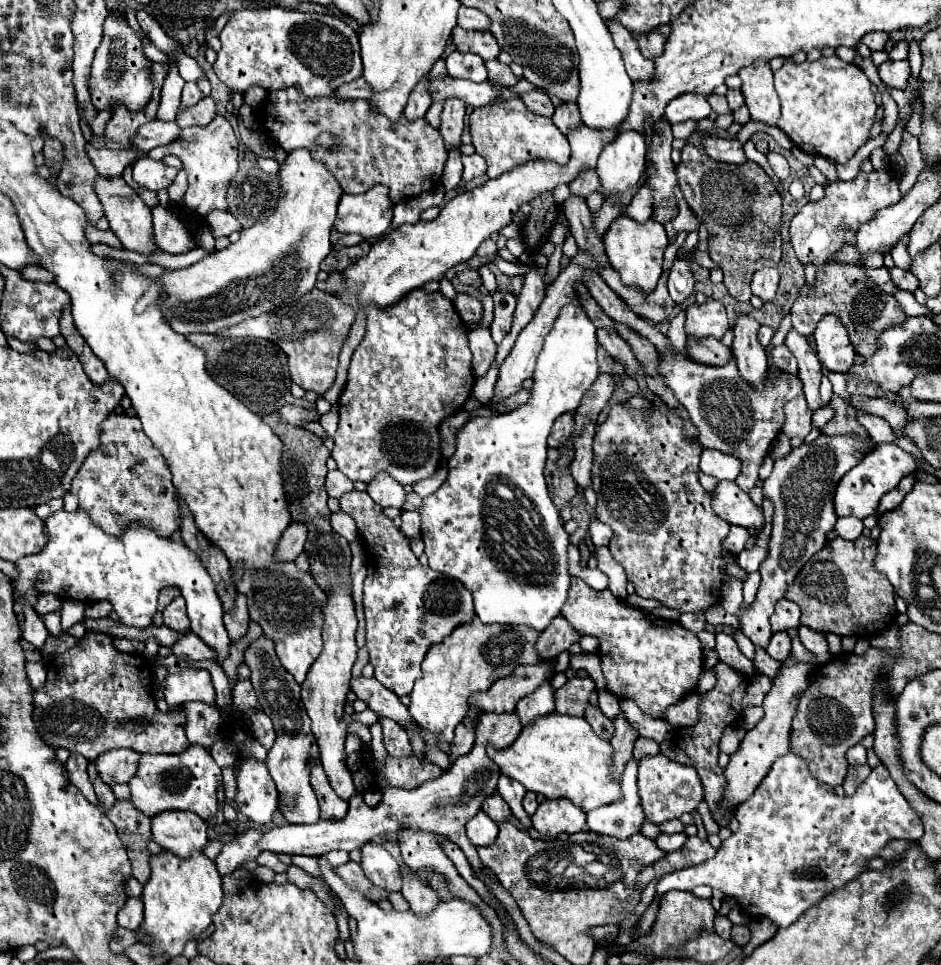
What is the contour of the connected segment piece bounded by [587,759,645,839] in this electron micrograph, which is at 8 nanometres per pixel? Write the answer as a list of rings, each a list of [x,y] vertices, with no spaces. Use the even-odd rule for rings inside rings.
[[[629,759],[623,777],[623,799],[617,805],[603,805],[587,813],[587,829],[599,835],[609,835],[617,839],[627,839],[639,833],[645,815],[641,813],[637,797],[637,761]]]

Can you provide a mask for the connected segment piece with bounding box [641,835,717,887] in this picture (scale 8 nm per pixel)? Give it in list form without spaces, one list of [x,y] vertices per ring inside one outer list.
[[[697,835],[689,837],[679,851],[673,851],[669,857],[665,857],[665,861],[657,861],[657,865],[651,865],[649,869],[645,869],[645,873],[641,873],[641,885],[645,887],[655,877],[661,877],[671,871],[685,869],[691,865],[699,865],[707,859],[713,859],[715,853],[717,851],[711,847],[709,841],[703,841]]]

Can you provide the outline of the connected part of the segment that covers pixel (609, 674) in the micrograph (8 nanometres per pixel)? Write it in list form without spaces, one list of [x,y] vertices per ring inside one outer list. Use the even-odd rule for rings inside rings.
[[[573,577],[561,615],[579,631],[599,639],[599,657],[607,691],[617,699],[635,701],[643,713],[661,719],[665,711],[689,695],[703,673],[703,647],[699,639],[675,621],[661,619],[641,607],[617,599],[609,589],[595,591]]]

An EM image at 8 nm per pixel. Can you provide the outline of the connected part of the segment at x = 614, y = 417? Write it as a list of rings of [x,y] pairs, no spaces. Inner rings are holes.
[[[623,403],[611,407],[609,417],[597,427],[593,439],[593,489],[597,493],[597,517],[613,529],[613,541],[609,551],[625,567],[629,581],[635,583],[637,595],[645,599],[657,599],[669,609],[707,611],[719,601],[719,589],[725,575],[735,575],[741,581],[747,573],[741,573],[735,557],[721,553],[723,539],[729,533],[729,523],[713,511],[711,495],[699,483],[699,457],[701,445],[695,439],[687,439],[683,419],[669,409],[669,413],[657,409],[645,419],[645,413],[631,409]]]

